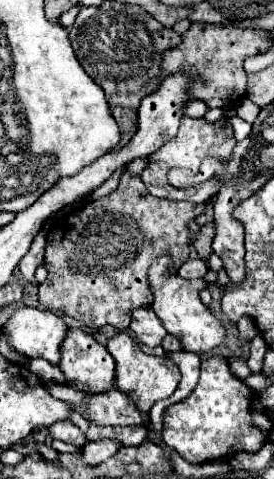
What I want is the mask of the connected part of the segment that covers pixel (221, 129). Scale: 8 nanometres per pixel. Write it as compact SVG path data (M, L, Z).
M181 117L181 127L175 135L175 139L171 139L169 143L165 143L163 147L159 147L153 155L149 155L149 161L147 161L147 167L143 169L141 173L141 181L145 183L145 187L155 195L155 197L167 197L167 199L185 199L185 201L191 201L191 203L205 203L209 197L217 195L221 183L217 179L209 179L205 183L199 183L195 187L189 187L189 189L175 189L167 183L167 173L169 169L173 167L189 167L189 169L195 169L201 165L201 161L207 157L207 155L215 155L215 157L221 157L221 159L229 159L233 147L235 147L235 137L233 137L233 129L229 125L227 119L219 121L219 123L209 123L205 119L191 119L191 117Z

